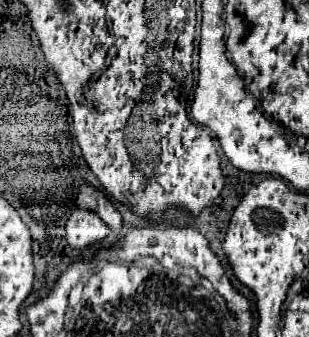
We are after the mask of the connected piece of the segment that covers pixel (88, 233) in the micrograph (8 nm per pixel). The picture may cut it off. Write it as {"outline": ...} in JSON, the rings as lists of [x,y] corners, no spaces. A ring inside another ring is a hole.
{"outline":[[[75,205],[65,225],[65,239],[73,249],[85,249],[91,243],[105,239],[109,233],[111,229],[101,221],[101,217],[97,217],[97,213],[81,209],[79,205]]]}

